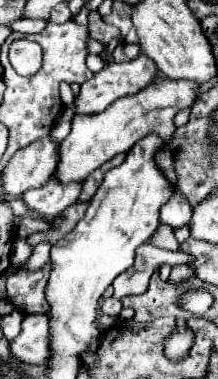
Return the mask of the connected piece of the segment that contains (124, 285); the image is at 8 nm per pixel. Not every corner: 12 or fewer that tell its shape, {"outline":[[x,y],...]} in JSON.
{"outline":[[151,243],[135,253],[135,265],[113,281],[113,297],[147,291],[161,264],[191,265],[181,251],[159,249]]}

